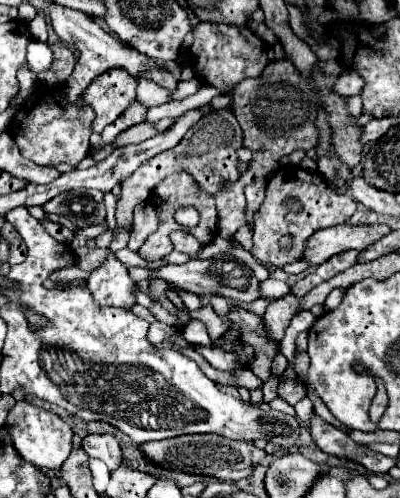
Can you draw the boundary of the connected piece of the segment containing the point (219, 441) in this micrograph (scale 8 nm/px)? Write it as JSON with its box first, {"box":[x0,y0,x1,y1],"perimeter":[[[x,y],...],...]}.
{"box":[140,434,266,482],"perimeter":[[[188,434],[188,436],[168,438],[162,442],[146,442],[140,444],[140,450],[150,460],[154,460],[164,468],[176,468],[190,474],[206,474],[212,478],[220,478],[224,482],[238,482],[242,478],[248,478],[252,470],[266,458],[266,452],[258,450],[250,442],[236,442],[216,434]]]}

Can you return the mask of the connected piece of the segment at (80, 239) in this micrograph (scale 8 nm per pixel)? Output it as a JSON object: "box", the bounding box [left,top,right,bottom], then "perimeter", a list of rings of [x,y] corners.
{"box":[72,222,106,248],"perimeter":[[[106,222],[104,224],[98,224],[98,226],[90,226],[90,228],[82,228],[82,230],[76,230],[76,236],[72,240],[72,248],[80,248],[84,246],[90,238],[96,238],[98,234],[102,234],[106,230]]]}

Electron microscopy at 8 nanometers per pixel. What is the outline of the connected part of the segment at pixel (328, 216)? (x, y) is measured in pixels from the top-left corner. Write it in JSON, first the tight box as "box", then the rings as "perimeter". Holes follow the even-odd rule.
{"box":[250,166,356,268],"perimeter":[[[282,166],[268,180],[266,198],[264,198],[262,206],[258,208],[258,212],[254,214],[254,246],[252,246],[250,252],[264,266],[270,264],[270,266],[282,268],[282,266],[286,266],[286,264],[296,260],[300,261],[300,258],[306,252],[308,238],[316,230],[344,224],[354,212],[356,212],[356,200],[346,196],[346,194],[334,192],[334,188],[330,188],[330,184],[318,172],[308,172],[308,170],[302,170],[300,166]],[[286,200],[298,202],[300,204],[300,212],[290,210]],[[284,234],[292,234],[294,236],[294,246],[292,246],[294,250],[286,250],[286,252],[280,250],[278,236],[284,236]]]}

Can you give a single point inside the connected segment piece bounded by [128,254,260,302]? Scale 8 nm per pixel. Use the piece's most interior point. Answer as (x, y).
(223, 275)

